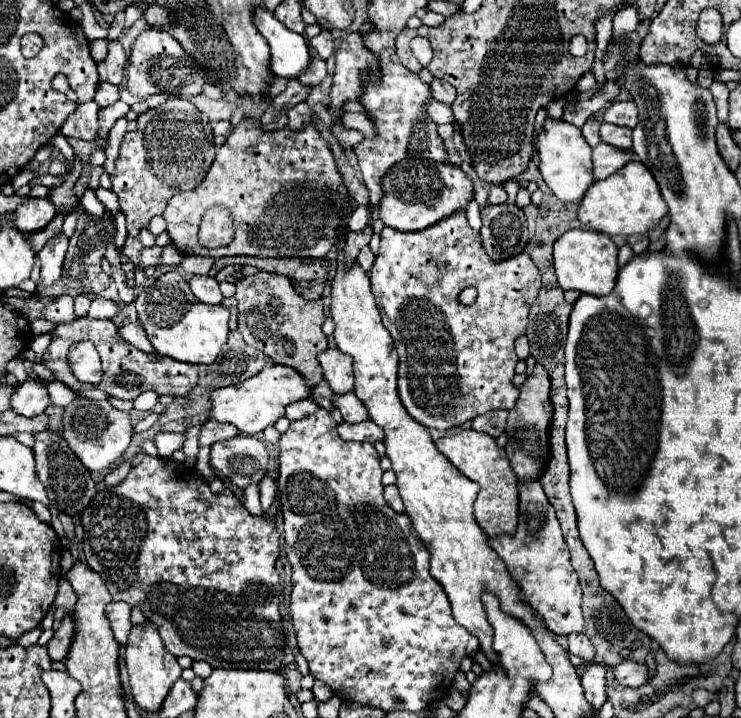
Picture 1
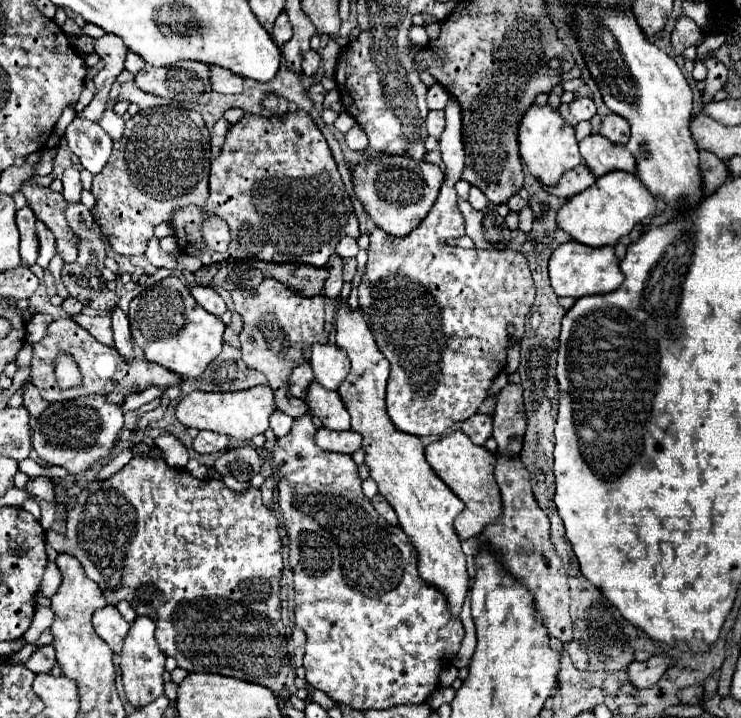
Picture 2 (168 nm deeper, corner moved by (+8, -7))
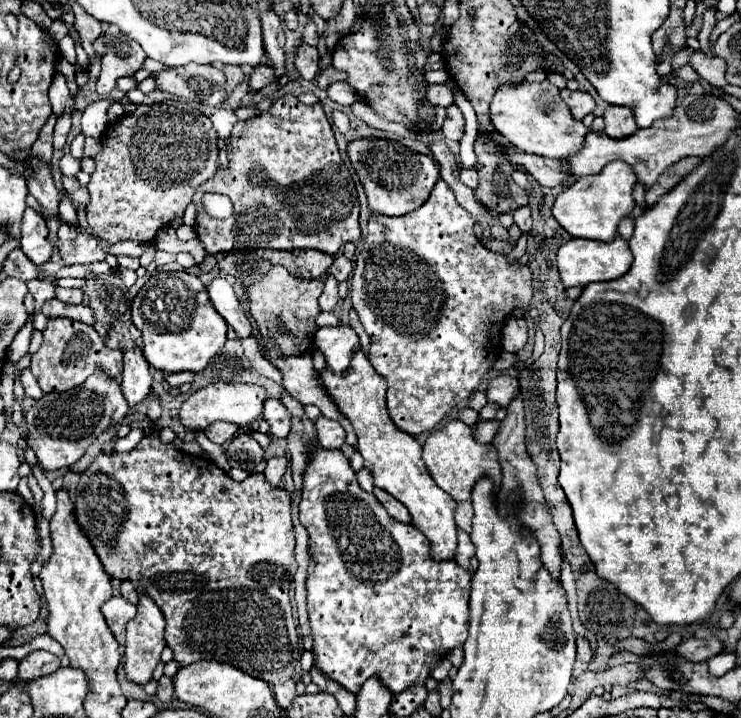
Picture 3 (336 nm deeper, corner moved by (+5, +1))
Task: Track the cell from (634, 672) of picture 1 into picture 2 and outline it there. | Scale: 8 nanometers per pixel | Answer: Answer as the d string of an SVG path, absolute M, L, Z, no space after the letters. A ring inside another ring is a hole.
M654 655L644 663L634 661L628 667L628 677L636 687L652 687L654 683L658 683L658 679L664 675L664 671L668 667L674 665L674 659L670 655Z

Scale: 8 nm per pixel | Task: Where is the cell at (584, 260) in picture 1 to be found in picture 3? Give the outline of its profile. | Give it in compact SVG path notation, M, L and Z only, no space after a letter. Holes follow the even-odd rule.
M619 235L609 243L593 239L569 239L559 247L557 267L565 287L587 287L595 281L611 281L625 275L631 267L631 251L627 241L623 241Z

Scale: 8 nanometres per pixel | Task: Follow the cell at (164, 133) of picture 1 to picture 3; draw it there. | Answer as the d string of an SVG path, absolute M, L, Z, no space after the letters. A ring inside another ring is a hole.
M165 99L161 103L143 103L133 113L123 115L119 121L109 125L105 137L101 139L101 151L95 155L97 167L87 185L91 203L85 209L91 231L109 243L125 239L151 243L159 229L183 215L195 189L215 175L217 151L217 133L213 123L193 103Z

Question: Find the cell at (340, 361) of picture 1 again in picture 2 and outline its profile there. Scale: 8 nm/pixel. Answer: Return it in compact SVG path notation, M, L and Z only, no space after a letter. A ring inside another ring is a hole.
M316 343L312 347L312 359L310 365L314 369L314 377L326 387L336 391L338 385L346 379L350 371L350 359L348 355L338 347L330 343Z

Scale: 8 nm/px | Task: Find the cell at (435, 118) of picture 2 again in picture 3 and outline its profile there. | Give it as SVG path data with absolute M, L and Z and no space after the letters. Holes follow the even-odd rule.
M449 105L441 133L451 141L459 141L463 137L463 127L465 127L465 117L461 109L457 105Z

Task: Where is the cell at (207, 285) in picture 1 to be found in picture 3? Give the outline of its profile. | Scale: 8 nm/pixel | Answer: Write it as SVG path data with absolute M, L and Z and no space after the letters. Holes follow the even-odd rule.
M215 277L207 285L207 293L209 293L209 299L211 299L213 307L217 309L217 313L235 329L237 337L249 337L253 331L253 325L251 325L247 313L243 311L231 283L223 277Z

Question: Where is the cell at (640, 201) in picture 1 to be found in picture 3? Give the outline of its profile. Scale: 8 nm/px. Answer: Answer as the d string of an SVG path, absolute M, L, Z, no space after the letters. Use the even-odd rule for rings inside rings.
M613 161L597 175L579 177L573 185L561 191L553 205L553 217L571 237L613 241L621 219L629 217L635 209L633 189L637 185L637 175L625 165L625 161Z

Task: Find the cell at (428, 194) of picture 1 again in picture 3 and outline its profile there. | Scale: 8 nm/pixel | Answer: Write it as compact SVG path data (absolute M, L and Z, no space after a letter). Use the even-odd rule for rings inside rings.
M355 139L347 147L347 155L361 179L371 211L379 215L399 217L419 209L429 199L435 183L439 181L439 165L431 155L415 153L395 141Z

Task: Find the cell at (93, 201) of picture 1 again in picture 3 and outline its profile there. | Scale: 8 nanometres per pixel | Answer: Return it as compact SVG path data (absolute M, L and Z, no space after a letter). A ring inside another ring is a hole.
M63 155L59 165L61 165L61 173L67 177L75 177L81 171L81 159L75 159L73 155Z

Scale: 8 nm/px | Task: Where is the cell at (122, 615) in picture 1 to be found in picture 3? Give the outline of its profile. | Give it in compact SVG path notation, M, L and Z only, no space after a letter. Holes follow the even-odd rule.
M111 597L107 603L103 603L103 617L107 619L107 625L119 645L125 643L125 625L135 617L135 611L137 609L123 597Z

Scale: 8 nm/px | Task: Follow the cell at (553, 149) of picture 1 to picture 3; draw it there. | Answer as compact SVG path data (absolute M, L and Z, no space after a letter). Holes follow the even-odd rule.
M549 81L503 85L493 97L491 121L497 133L501 133L517 149L549 159L573 157L573 153L581 151L581 143L587 135L587 127L569 113L569 107L559 97L559 89Z

